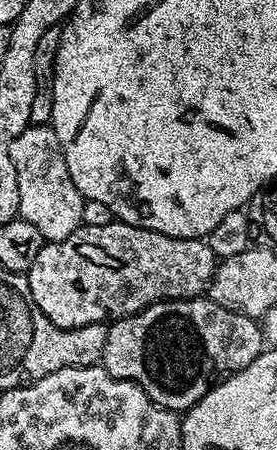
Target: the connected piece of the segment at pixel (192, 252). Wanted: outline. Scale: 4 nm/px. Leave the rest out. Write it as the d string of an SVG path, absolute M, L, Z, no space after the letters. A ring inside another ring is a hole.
M112 222L108 226L83 226L63 240L43 243L32 270L25 273L36 306L53 324L79 328L106 324L136 314L161 300L192 300L201 297L214 277L216 257L205 239L172 238L131 224Z

